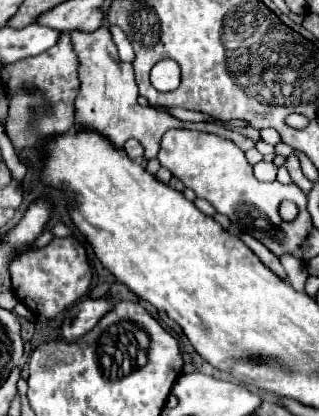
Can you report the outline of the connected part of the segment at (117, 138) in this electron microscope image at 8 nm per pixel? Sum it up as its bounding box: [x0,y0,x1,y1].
[69,26,255,160]

